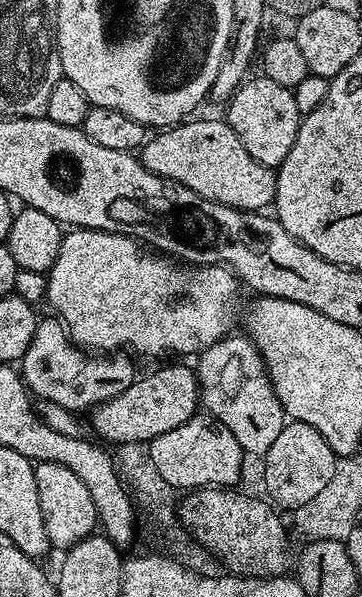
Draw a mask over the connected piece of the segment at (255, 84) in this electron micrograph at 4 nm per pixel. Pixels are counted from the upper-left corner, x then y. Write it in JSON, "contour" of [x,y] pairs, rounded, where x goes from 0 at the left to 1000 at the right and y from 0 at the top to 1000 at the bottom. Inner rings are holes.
{"contour":[[[721,124],[680,132],[649,151],[646,162],[622,176],[619,186],[624,206],[652,218],[652,231],[674,238],[674,251],[685,251],[707,271],[754,283],[765,283],[785,265],[796,265],[796,251],[807,251],[807,238],[818,238],[840,193],[818,184],[818,164],[804,149]]]}

